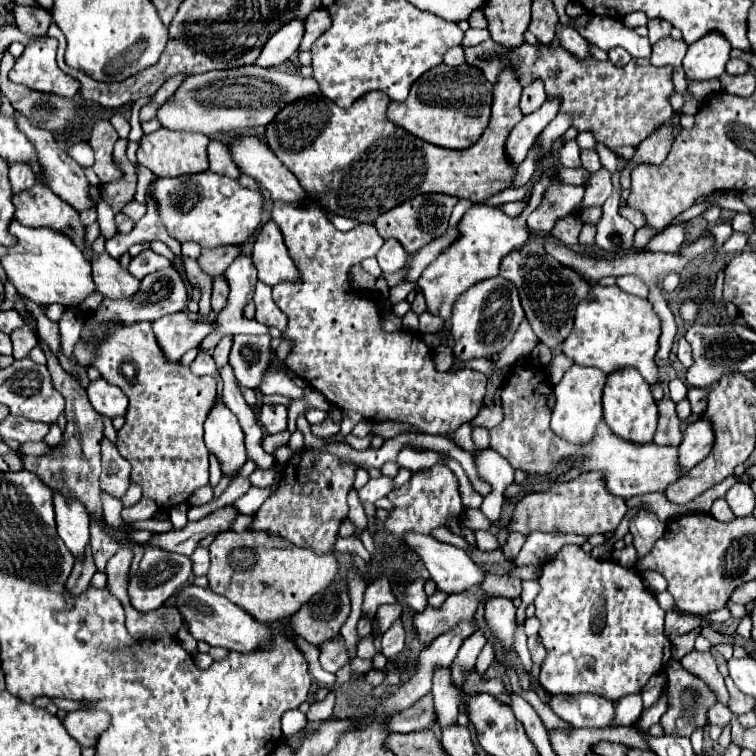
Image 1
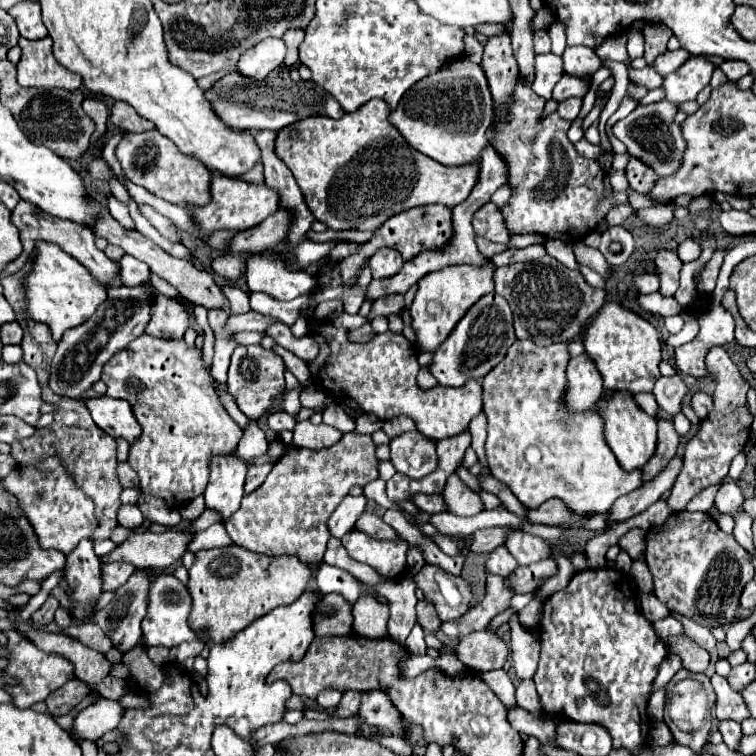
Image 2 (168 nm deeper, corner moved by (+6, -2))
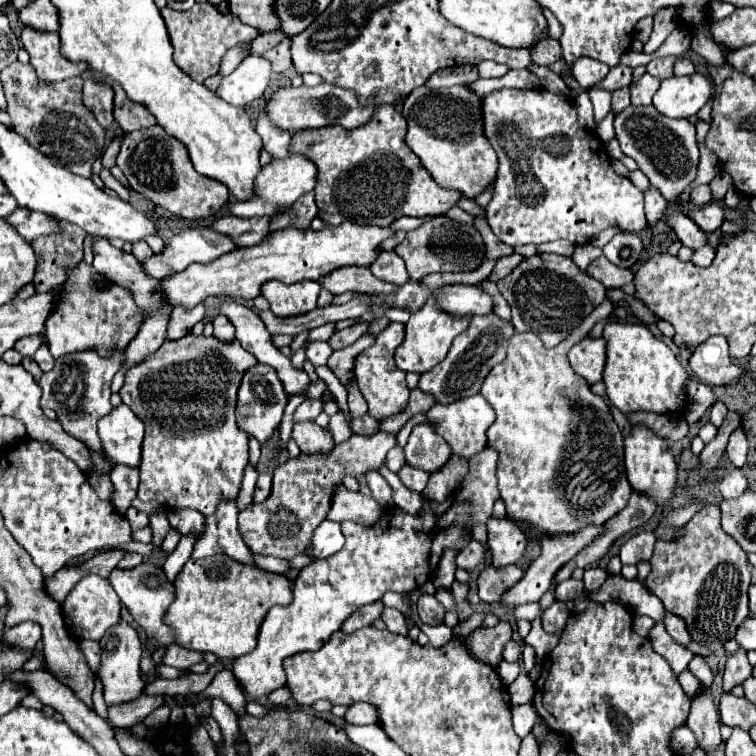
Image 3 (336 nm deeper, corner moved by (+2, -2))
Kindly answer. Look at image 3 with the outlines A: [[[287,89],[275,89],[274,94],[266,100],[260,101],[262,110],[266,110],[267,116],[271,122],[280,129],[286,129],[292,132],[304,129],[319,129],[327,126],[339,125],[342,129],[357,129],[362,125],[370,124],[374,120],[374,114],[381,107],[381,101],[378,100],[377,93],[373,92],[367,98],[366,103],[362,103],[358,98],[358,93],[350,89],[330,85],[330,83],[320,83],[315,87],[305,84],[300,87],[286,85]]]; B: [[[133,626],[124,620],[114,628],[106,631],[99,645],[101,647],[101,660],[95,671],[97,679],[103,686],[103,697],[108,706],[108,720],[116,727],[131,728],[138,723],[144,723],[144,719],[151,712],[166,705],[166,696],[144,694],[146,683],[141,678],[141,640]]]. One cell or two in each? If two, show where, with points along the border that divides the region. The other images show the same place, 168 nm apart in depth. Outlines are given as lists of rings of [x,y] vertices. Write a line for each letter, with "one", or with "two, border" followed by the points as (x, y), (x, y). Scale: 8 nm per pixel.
A: one
B: two, border (144, 694), (126, 703), (108, 706)

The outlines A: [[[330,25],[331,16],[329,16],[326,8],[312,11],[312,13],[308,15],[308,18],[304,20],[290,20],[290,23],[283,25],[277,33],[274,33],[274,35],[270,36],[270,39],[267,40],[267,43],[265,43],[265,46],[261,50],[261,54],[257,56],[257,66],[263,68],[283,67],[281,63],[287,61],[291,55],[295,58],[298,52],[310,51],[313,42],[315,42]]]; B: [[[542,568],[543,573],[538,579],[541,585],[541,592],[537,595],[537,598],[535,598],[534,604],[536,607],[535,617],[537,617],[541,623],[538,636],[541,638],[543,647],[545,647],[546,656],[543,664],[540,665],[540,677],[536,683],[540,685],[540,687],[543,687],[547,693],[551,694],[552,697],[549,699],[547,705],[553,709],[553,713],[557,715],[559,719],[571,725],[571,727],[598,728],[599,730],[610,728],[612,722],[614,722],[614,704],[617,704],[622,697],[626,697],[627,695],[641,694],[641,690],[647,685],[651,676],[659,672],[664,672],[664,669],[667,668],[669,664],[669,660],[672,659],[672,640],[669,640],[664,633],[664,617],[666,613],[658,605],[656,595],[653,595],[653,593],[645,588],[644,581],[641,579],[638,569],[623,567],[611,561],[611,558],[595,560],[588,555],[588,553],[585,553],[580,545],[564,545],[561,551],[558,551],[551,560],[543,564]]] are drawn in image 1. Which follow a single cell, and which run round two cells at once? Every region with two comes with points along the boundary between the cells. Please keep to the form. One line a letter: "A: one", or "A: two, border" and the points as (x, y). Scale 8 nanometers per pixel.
A: two, border (304, 20), (303, 37), (297, 49), (298, 51)
B: two, border (552, 696), (561, 693), (593, 693), (604, 696), (614, 703)

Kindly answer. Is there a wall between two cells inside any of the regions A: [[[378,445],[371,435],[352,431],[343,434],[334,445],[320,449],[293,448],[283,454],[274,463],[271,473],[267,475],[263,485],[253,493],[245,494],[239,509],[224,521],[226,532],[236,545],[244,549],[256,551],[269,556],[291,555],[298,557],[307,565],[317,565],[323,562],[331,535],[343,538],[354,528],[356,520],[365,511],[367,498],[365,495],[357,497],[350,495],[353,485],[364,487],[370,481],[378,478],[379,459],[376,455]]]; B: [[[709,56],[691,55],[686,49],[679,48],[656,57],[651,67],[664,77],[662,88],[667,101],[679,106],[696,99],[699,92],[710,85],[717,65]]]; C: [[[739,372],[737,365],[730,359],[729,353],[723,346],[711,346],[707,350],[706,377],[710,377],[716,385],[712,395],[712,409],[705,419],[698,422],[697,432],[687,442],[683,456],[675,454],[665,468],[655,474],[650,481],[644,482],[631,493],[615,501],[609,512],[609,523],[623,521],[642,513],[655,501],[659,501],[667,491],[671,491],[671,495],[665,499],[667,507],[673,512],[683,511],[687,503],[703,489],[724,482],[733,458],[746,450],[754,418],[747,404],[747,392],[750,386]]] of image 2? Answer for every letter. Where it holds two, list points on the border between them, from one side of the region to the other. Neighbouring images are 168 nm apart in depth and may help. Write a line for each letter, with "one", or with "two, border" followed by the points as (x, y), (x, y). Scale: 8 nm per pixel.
A: two, border (348, 494), (338, 503), (329, 517), (328, 525), (331, 534)
B: two, border (690, 54), (677, 68), (664, 77)
C: two, border (682, 456), (682, 468), (678, 472), (670, 490)

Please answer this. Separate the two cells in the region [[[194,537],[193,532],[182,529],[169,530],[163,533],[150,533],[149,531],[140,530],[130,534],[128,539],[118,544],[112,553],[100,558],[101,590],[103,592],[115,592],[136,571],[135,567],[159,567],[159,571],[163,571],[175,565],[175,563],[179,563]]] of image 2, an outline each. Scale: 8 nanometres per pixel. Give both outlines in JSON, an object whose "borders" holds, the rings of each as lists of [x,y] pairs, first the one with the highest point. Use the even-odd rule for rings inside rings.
{"borders":[[[[140,530],[130,534],[126,541],[118,544],[116,549],[104,555],[102,562],[131,563],[135,567],[159,567],[163,571],[182,561],[191,539],[195,537],[190,530],[165,531],[150,533]]],[[[100,562],[101,567],[101,590],[115,592],[120,585],[126,583],[130,575],[136,571],[131,563]]]]}

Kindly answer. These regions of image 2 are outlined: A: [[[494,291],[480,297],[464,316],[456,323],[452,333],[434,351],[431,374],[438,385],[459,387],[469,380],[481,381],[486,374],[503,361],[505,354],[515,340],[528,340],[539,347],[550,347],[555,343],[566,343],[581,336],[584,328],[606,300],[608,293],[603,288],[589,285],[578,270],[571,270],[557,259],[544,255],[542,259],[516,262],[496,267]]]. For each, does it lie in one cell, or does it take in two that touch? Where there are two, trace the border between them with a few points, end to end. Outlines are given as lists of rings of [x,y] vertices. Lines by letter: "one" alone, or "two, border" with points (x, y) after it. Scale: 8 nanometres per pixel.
A: two, border (493, 292), (500, 294), (508, 304), (512, 312), (513, 327), (517, 339)

